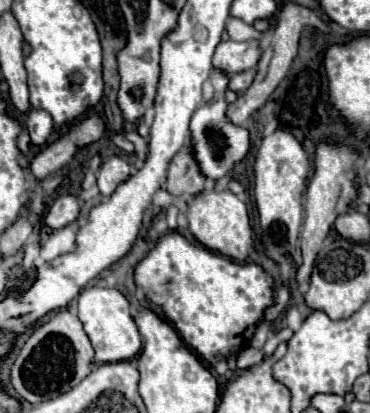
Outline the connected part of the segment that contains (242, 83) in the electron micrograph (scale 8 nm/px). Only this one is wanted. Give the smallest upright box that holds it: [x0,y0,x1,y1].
[227,71,255,93]

